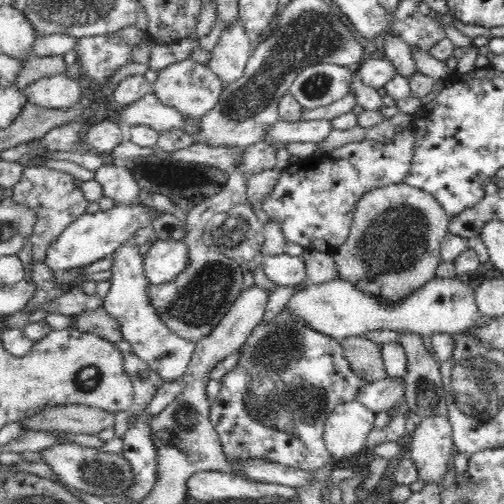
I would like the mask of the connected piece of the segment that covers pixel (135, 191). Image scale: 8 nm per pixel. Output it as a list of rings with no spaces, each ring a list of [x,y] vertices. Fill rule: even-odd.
[[[121,163],[112,165],[102,165],[95,171],[96,182],[103,188],[106,198],[112,198],[118,205],[142,204],[138,194],[140,194],[139,184],[133,174]]]

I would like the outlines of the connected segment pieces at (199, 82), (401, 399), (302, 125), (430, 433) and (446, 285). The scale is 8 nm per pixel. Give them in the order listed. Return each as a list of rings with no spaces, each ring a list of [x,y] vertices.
[[[190,58],[160,69],[156,81],[152,84],[152,92],[162,104],[172,106],[191,118],[199,119],[216,106],[224,87],[223,82],[208,65]]]
[[[386,376],[362,386],[356,399],[375,413],[399,408],[400,412],[408,417],[409,408],[405,394],[406,381],[402,377]]]
[[[281,117],[262,138],[268,144],[287,144],[288,142],[320,143],[332,132],[332,120],[287,120]]]
[[[436,415],[421,418],[413,432],[408,457],[424,484],[440,485],[444,480],[452,446],[453,430],[448,417]]]
[[[432,278],[420,290],[414,290],[400,304],[389,306],[376,296],[365,294],[352,282],[334,279],[323,284],[310,284],[294,293],[284,307],[288,313],[306,319],[312,329],[320,331],[337,341],[351,336],[360,336],[370,330],[395,330],[412,332],[420,336],[432,334],[460,334],[470,328],[484,328],[491,320],[482,314],[476,303],[476,294],[466,278]]]

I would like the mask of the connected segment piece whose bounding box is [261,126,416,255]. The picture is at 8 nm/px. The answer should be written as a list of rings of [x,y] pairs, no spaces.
[[[408,126],[403,128],[402,132],[395,133],[388,144],[368,139],[356,141],[347,143],[330,153],[317,152],[300,159],[299,162],[290,163],[282,170],[280,178],[277,178],[272,192],[263,200],[262,211],[281,224],[287,242],[300,245],[304,249],[314,248],[316,251],[333,255],[346,243],[351,232],[357,202],[363,195],[372,189],[398,184],[404,180],[414,156],[414,142],[416,135],[412,126]]]

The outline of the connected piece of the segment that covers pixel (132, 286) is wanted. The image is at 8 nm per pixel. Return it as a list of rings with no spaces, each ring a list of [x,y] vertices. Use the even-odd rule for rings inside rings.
[[[130,240],[122,244],[112,256],[114,264],[111,268],[113,273],[111,288],[108,295],[103,298],[105,301],[103,309],[120,323],[123,339],[131,344],[133,353],[144,360],[152,370],[158,372],[164,382],[182,378],[192,361],[195,344],[172,332],[160,320],[156,309],[150,305],[148,299],[150,282],[145,276],[144,258],[140,254],[139,246]]]

